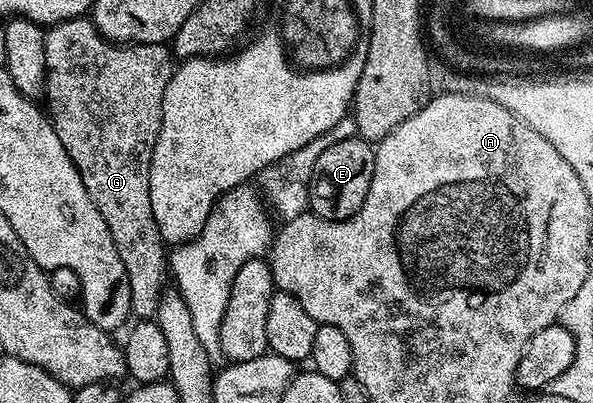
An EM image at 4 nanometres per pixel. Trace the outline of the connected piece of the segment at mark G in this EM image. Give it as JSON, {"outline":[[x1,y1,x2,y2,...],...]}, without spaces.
{"outline":[[87,17,54,24,43,40,47,70,45,107,51,124,57,137,61,137,61,145,65,145,65,153,69,153,81,173,81,181,85,181,85,193,93,197,97,213,101,213,109,233,113,233,113,245,117,245,121,265,125,265,125,277,129,277,130,314,139,321,154,320,165,289,163,277,169,273,169,251,157,229,153,205,149,205,149,165,161,129,165,85,171,80,172,52,161,43,112,43]]}

